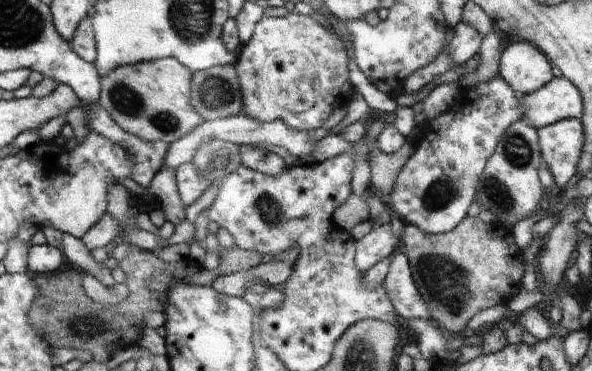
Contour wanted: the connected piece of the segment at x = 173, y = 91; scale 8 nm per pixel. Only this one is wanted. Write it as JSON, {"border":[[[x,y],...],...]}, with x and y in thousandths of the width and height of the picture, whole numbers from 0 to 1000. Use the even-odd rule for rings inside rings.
{"border":[[[297,154],[194,181],[172,205],[172,232],[169,280],[204,342],[248,380],[296,385],[348,326],[323,272],[324,194]]]}

